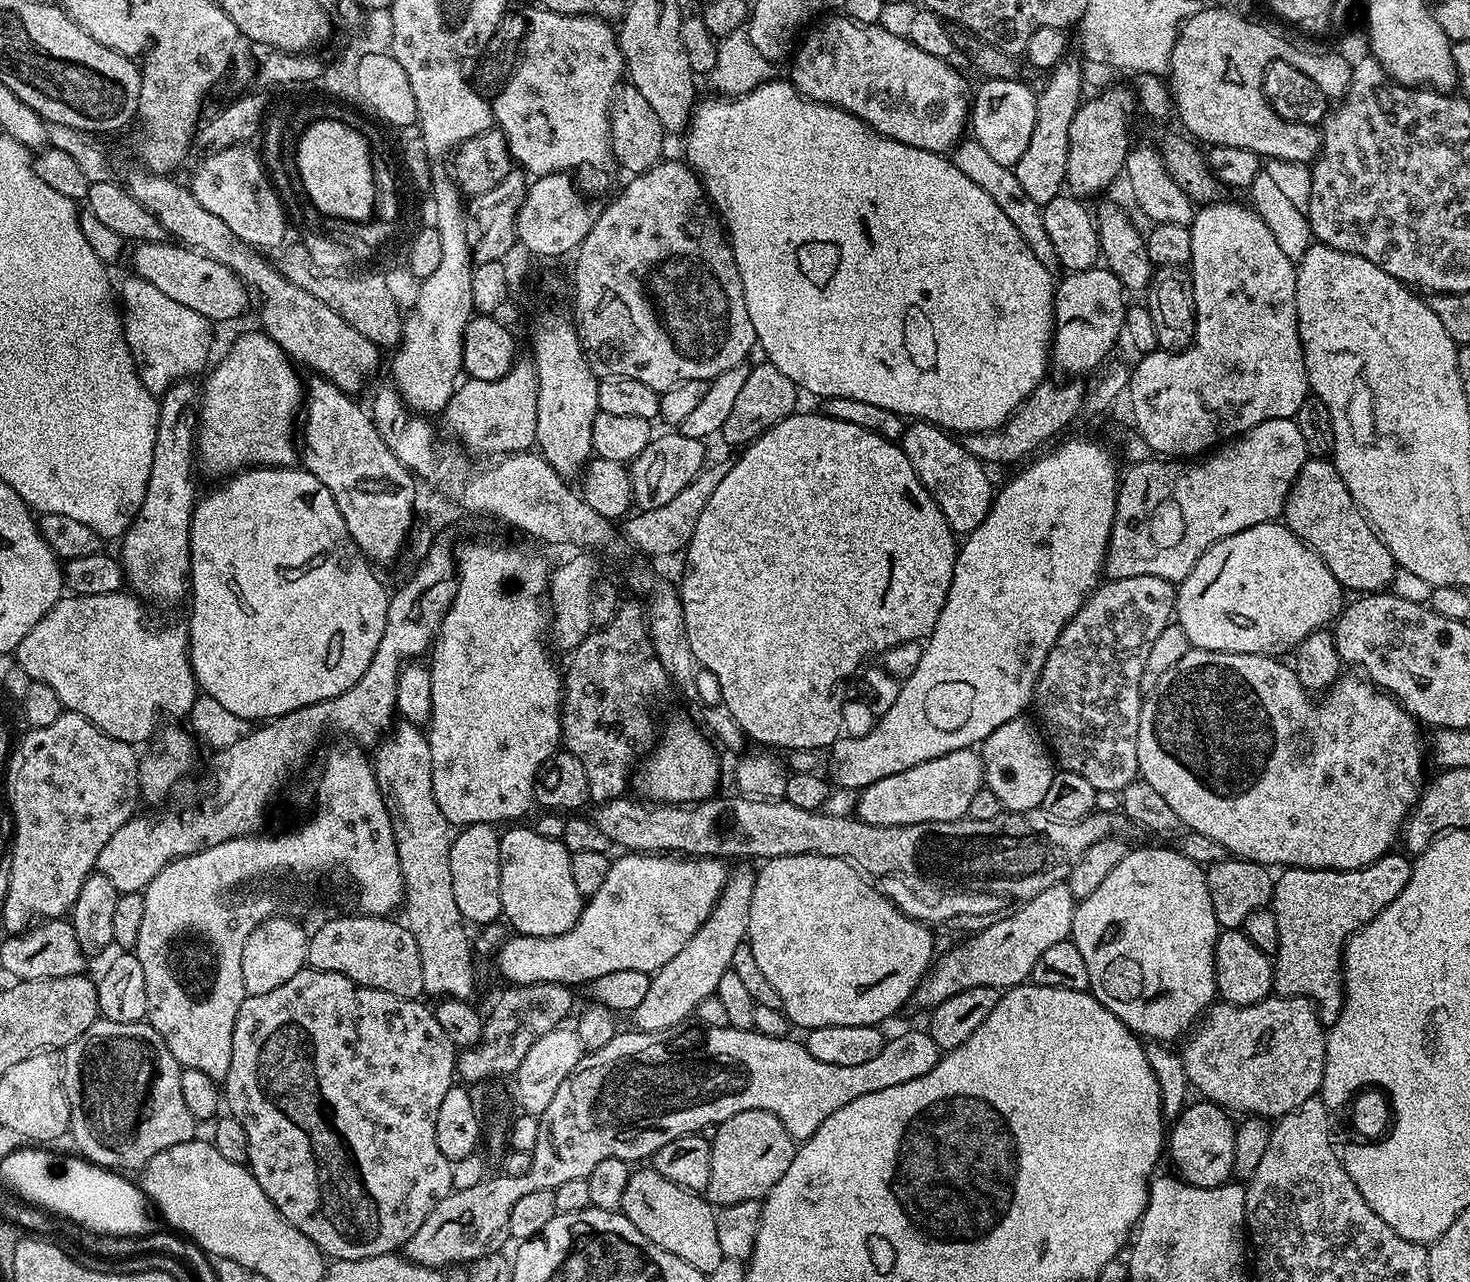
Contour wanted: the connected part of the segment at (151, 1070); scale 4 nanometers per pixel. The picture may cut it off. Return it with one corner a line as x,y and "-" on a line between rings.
103,1018
96,1019
90,1026
90,1030
86,1030
86,1034
74,1038
74,1042
70,1042
63,1048
62,1071
64,1073
64,1089
70,1102
70,1140
76,1143
77,1150
75,1151
88,1162
106,1169
136,1168
136,1170
143,1170
156,1154
162,1154
162,1150
170,1150
170,1146
178,1146
178,1142
190,1142
197,1139
198,1122
194,1118
194,1114
190,1114
190,1109
186,1107
186,1101
182,1098
182,1078
180,1077
182,1069
174,1058
174,1054
170,1054
166,1042
157,1034
151,1024
147,1022
127,1024
126,1022
110,1022

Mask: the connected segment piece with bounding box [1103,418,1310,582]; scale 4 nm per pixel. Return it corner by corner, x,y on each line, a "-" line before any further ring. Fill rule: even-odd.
1274,418
1273,420
1262,422
1258,426
1254,426
1250,430
1246,430
1242,435
1219,445
1215,450
1209,451
1199,458
1149,458
1133,463
1131,465
1132,469
1125,476
1123,473
1122,479
1118,484
1116,513
1114,514
1114,522
1110,530
1108,554
1104,557
1103,575
1108,580
1138,578
1139,576
1153,576
1154,578
1162,578
1163,580
1173,582
1184,580
1190,574
1190,570
1194,570
1198,558
1202,558
1202,554
1206,554
1206,550
1210,546
1214,546
1214,542
1218,542
1222,538
1230,538
1230,534
1238,534
1250,526
1271,524
1279,521
1284,515
1284,503
1288,500
1290,490
1294,486
1294,482
1298,478
1302,466
1308,459
1310,457
1306,450
1306,441
1302,438
1302,433
1298,431
1295,419

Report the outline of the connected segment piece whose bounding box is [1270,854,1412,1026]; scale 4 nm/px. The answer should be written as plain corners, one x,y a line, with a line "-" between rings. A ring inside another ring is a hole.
1389,854
1378,858
1374,863
1366,865
1365,868
1358,870
1346,870
1345,872
1335,872
1329,868
1286,868
1275,877
1272,885
1272,899
1270,907
1274,914
1274,922
1278,922
1278,950
1274,957
1274,967
1272,970
1272,986
1277,996
1301,996
1306,998
1316,1007
1316,1013
1320,1019
1320,1023
1330,1026
1338,1018
1338,1014
1344,1005
1344,990
1342,987
1342,953
1348,939
1357,932
1362,926
1366,926
1373,918
1381,912
1386,906
1390,906
1390,902
1394,902
1394,898
1398,898
1398,894
1402,894
1402,890
1406,886
1406,882
1410,882
1410,874
1412,873
1412,860
1407,855
1396,856
1397,854

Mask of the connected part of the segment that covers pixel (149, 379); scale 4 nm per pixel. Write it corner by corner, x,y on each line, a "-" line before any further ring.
133,275
131,279
118,288
126,342
136,363
138,378
142,378
142,386
153,394
162,394
171,384
195,377
195,372
203,373
209,367
214,324
195,310
182,306
182,302
166,298
162,290
150,286
150,282
140,276

